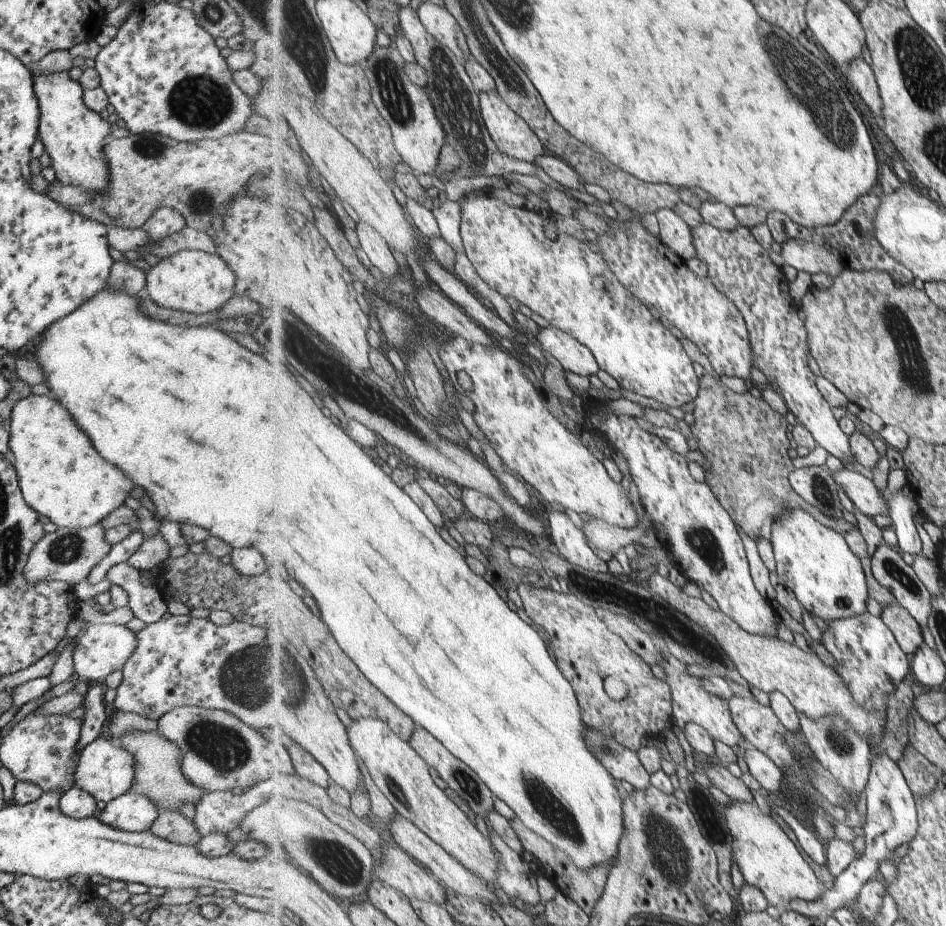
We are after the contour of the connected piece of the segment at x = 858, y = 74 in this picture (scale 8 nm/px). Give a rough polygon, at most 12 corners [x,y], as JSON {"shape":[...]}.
{"shape":[[862,58],[849,64],[848,80],[876,119],[883,97],[873,67]]}

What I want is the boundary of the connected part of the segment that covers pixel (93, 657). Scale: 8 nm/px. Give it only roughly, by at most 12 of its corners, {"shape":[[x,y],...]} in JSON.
{"shape":[[90,622],[77,639],[75,678],[121,670],[138,640],[125,625]]}

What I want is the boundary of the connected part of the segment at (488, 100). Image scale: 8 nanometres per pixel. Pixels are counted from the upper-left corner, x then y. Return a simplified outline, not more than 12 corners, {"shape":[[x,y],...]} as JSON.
{"shape":[[497,88],[480,93],[502,153],[535,162],[547,150]]}

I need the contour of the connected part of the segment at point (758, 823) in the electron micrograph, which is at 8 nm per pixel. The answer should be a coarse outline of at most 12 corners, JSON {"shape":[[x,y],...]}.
{"shape":[[755,801],[722,809],[734,863],[780,910],[824,887]]}

